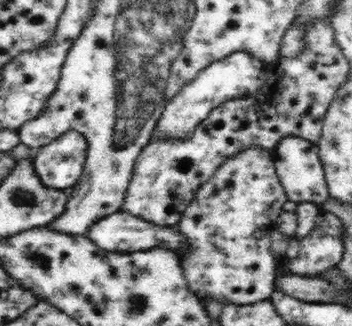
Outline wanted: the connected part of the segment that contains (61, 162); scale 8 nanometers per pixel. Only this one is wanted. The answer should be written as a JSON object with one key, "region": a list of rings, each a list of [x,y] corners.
{"region":[[[70,129],[33,152],[34,172],[50,189],[68,189],[78,183],[87,158],[87,141]]]}

